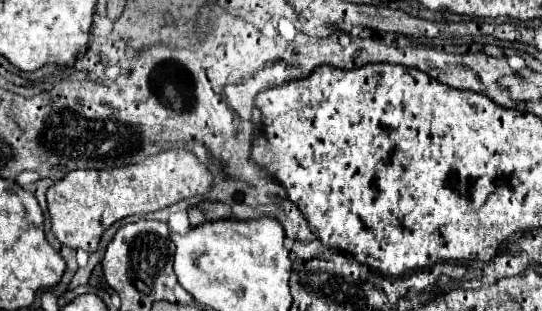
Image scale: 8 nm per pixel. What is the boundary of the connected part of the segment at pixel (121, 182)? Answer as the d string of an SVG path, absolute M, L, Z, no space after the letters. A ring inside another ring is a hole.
M186 149L162 151L148 157L144 163L96 171L70 171L62 181L54 183L48 197L48 211L52 219L52 231L58 241L70 249L84 249L94 253L104 231L130 215L146 215L166 209L182 199L204 195L212 187L212 175L204 163L200 163Z

